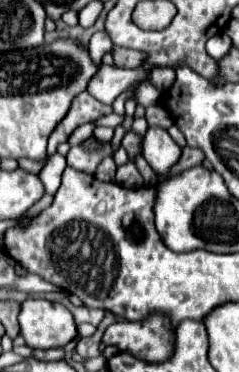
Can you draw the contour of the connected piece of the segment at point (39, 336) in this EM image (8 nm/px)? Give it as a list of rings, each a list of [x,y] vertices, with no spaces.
[[[25,300],[19,324],[27,346],[39,350],[63,348],[79,336],[73,314],[59,302]]]

